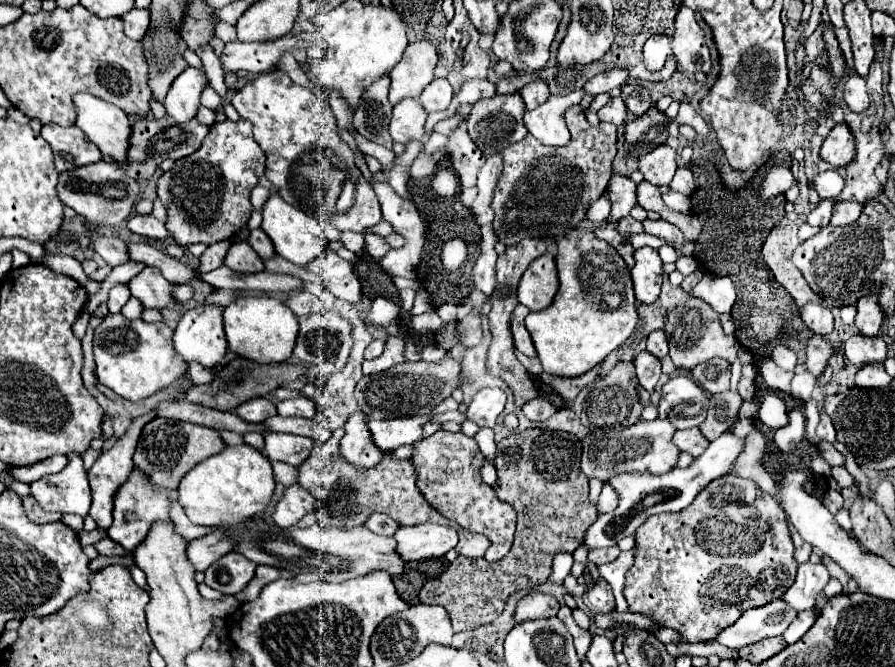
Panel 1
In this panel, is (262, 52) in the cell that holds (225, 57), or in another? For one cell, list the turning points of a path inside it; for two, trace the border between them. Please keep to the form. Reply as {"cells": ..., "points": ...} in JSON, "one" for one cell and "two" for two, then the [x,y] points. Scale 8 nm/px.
{"cells":"one","points":[[226,59],[240,54],[257,46]]}

